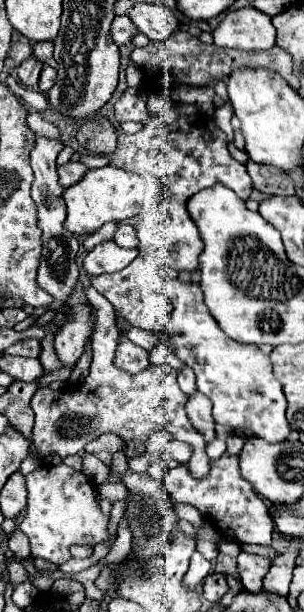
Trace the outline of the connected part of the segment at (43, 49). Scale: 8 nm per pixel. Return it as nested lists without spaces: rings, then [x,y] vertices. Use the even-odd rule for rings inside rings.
[[[40,42],[40,44],[34,44],[34,58],[38,58],[40,62],[56,68],[56,60],[52,58],[52,48],[54,44],[52,42]]]

